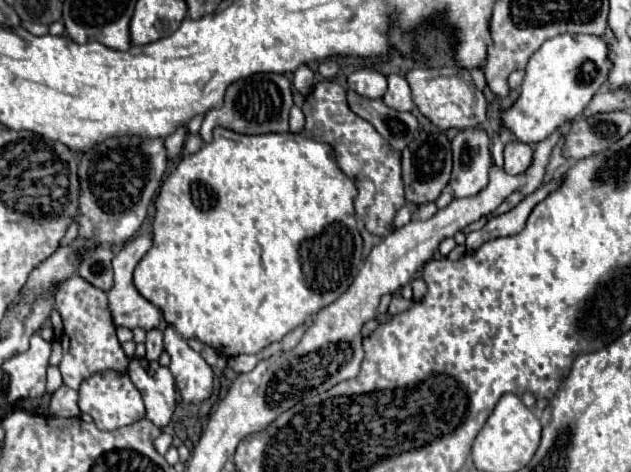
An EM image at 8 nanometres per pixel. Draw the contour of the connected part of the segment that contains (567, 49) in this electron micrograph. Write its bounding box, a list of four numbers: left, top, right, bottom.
[503,34,611,144]

